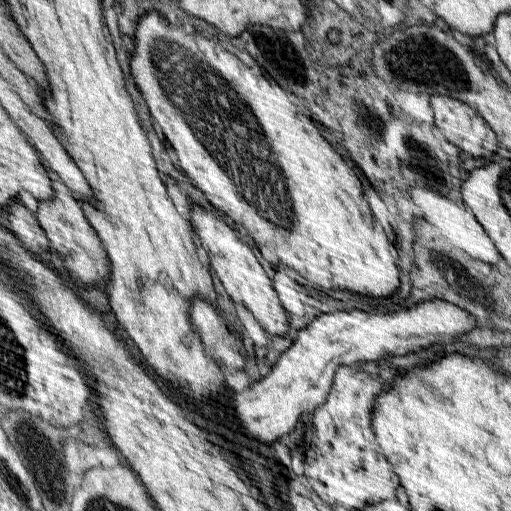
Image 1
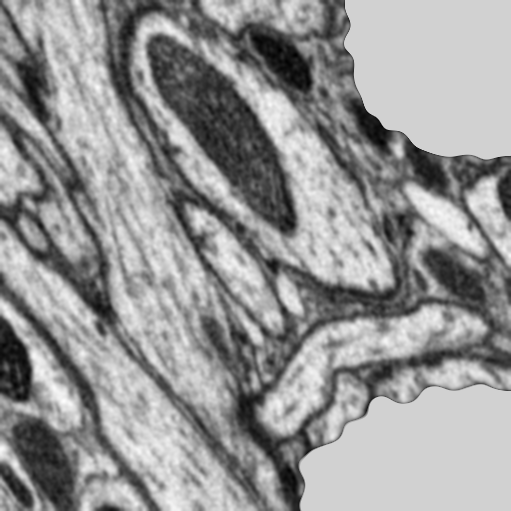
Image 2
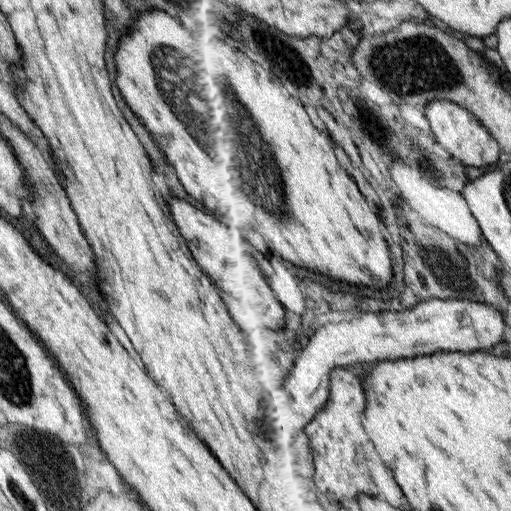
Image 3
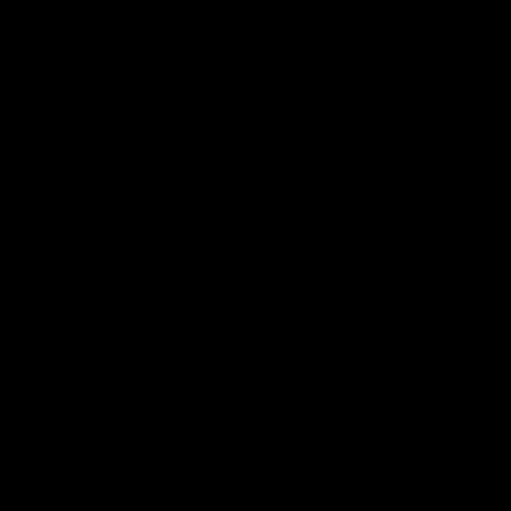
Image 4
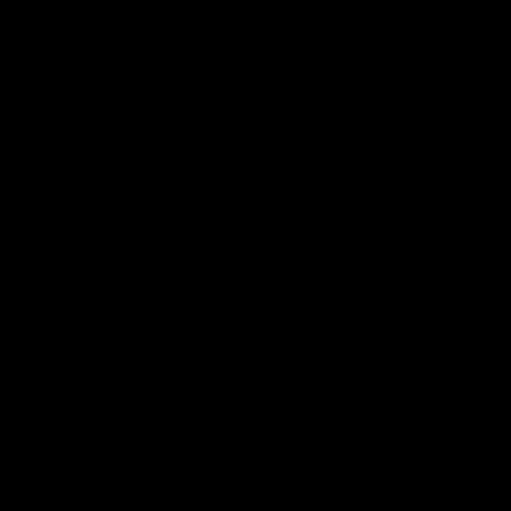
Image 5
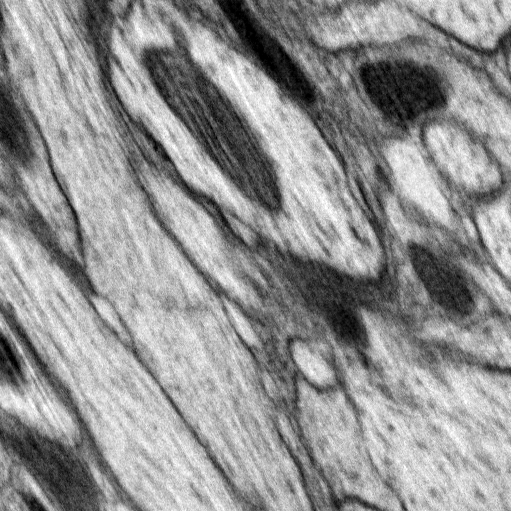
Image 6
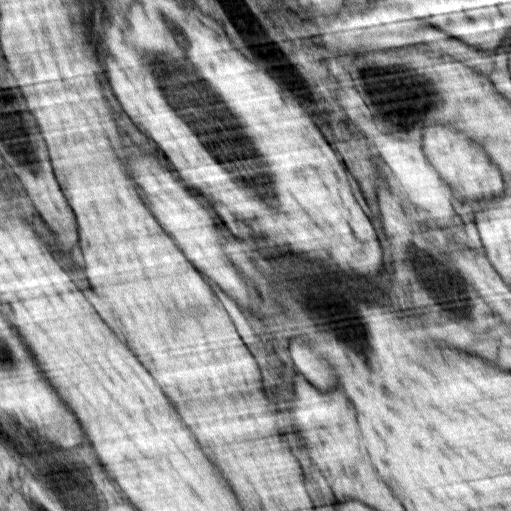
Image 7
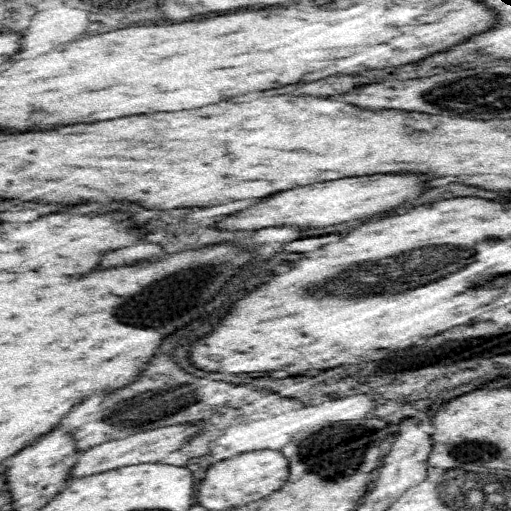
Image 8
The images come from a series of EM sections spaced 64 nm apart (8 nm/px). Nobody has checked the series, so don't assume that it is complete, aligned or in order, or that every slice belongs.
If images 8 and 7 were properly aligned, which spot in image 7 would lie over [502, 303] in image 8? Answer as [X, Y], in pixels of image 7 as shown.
[191, 13]

